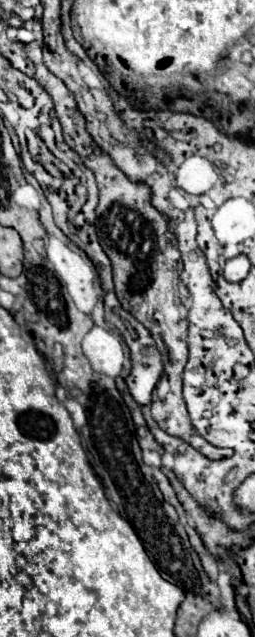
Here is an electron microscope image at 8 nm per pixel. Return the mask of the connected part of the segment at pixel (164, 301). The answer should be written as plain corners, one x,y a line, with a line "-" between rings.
33,51
33,59
27,57
27,75
37,79
53,97
55,101
55,113
63,125
63,135
67,145
77,151
83,159
83,163
95,173
97,187
101,191
99,205
97,205
97,235
101,241
101,247
105,249
107,257
113,263
113,279
115,279
115,291
121,301
121,305
137,319
141,321
149,331
151,337
157,341
157,349
163,355
165,375
169,379
169,395
165,399
155,399
151,405
153,419
159,423
163,431
169,435
181,437
189,445
193,445
197,451
201,451
209,459
221,459
227,457
225,447
215,447
209,441
205,441
195,427
191,425
185,401
183,401
183,385
181,375
187,363
187,313
189,313
189,289
181,281
183,261
181,251
177,249
177,239
167,227
165,213
157,211
151,205
151,189
145,183
131,181
117,165
113,165
113,159
101,151
101,147
91,139
87,133
85,117
79,113
73,93
67,89
67,85
55,77
43,63
43,51

